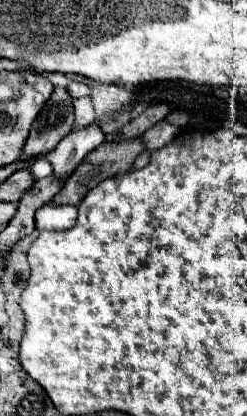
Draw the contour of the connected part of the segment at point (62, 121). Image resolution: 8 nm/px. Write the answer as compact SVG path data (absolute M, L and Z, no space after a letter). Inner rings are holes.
M56 87L50 101L46 101L44 109L32 123L20 161L30 161L52 153L60 143L60 139L72 129L72 123L74 123L72 99L68 97L66 89Z

